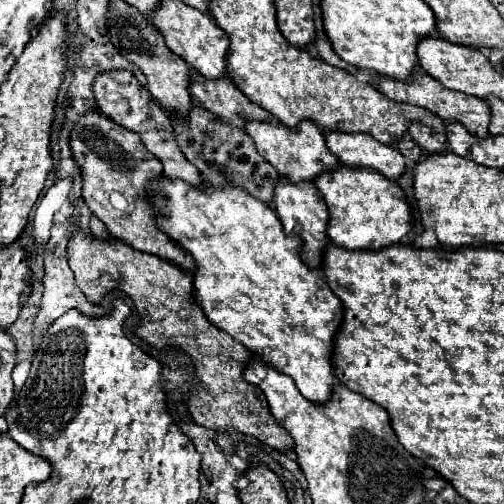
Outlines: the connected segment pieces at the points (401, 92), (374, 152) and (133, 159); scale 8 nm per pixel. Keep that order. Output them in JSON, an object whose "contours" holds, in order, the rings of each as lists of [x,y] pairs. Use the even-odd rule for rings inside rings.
{"contours":[[[[415,72],[415,80],[411,82],[401,82],[401,80],[391,80],[391,78],[385,78],[381,76],[379,78],[379,90],[383,90],[389,98],[397,100],[397,102],[409,102],[409,104],[417,104],[417,106],[423,106],[427,110],[431,110],[433,114],[437,114],[441,120],[459,120],[467,132],[471,132],[473,136],[477,138],[487,138],[489,132],[487,132],[487,126],[489,126],[489,106],[477,98],[477,96],[467,96],[467,94],[459,94],[455,90],[449,90],[445,88],[443,84],[439,84],[435,78],[431,78],[429,74],[425,72]]],[[[327,132],[327,148],[339,156],[339,162],[353,168],[373,168],[387,178],[399,178],[405,170],[405,158],[393,146],[379,144],[371,136],[347,136],[347,132]]],[[[91,110],[85,112],[73,124],[69,136],[69,148],[73,160],[77,160],[77,166],[81,170],[83,178],[81,196],[89,206],[89,210],[107,226],[111,236],[127,242],[139,252],[165,258],[187,272],[195,268],[193,258],[173,240],[169,240],[155,224],[153,208],[147,200],[147,186],[149,180],[161,176],[163,164],[145,148],[139,134],[113,124],[99,110]]]]}

